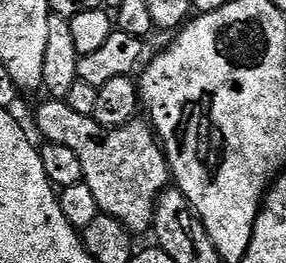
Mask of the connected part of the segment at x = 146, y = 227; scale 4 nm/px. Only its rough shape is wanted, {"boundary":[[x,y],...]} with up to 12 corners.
{"boundary":[[45,100],[37,130],[79,156],[103,214],[152,231],[170,185],[148,121],[118,130]]}

